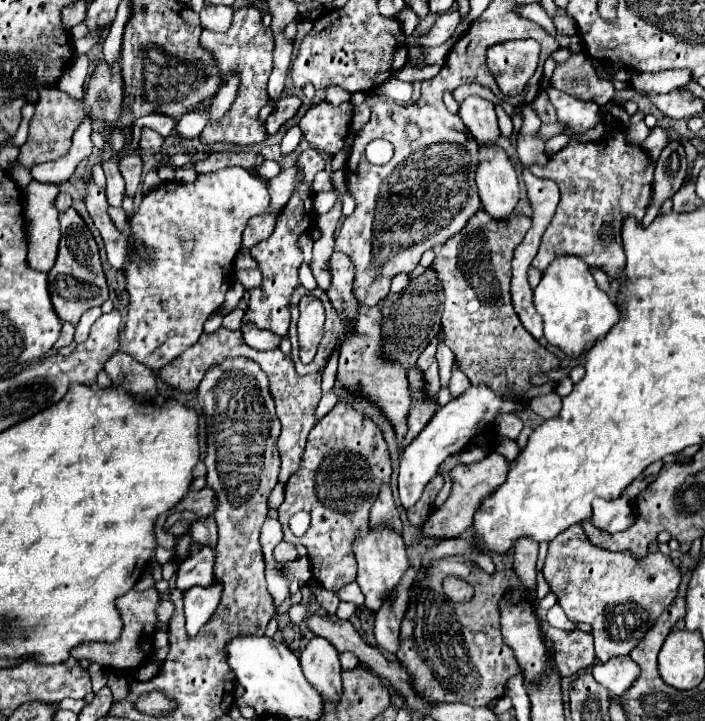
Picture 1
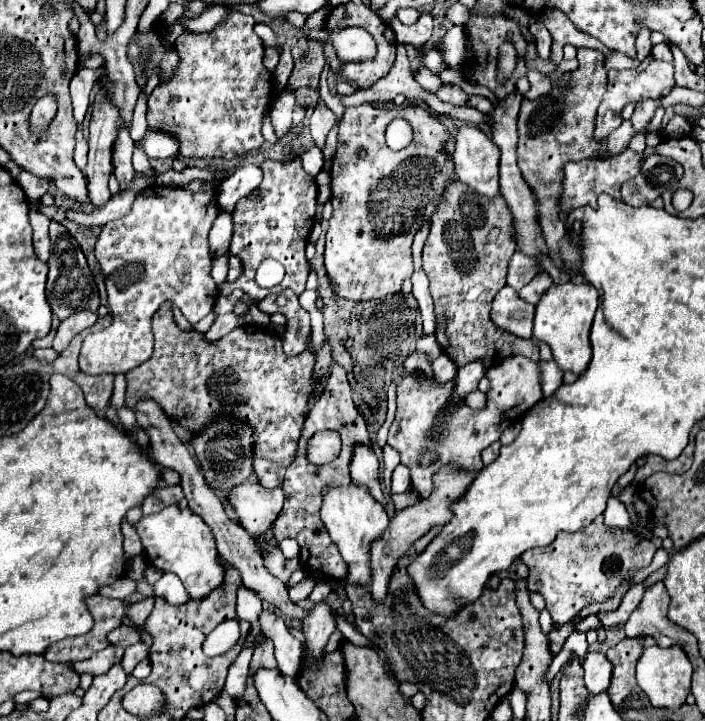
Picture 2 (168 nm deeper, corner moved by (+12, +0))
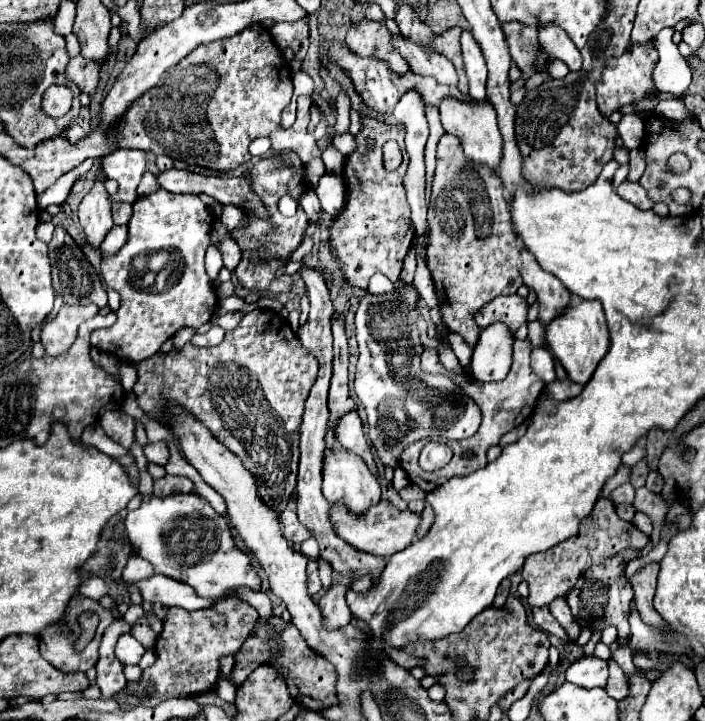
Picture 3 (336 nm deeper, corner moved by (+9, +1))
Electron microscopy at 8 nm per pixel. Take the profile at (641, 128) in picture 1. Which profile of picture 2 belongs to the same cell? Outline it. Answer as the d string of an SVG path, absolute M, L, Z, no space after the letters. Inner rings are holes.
M578 48L578 68L570 74L568 82L564 84L554 84L552 86L552 92L548 96L540 96L536 100L528 100L524 98L522 100L522 106L520 106L520 114L518 114L518 136L520 136L520 142L518 142L518 166L522 170L522 176L524 180L528 182L528 186L532 188L532 192L536 194L538 198L538 210L540 210L540 226L542 226L542 232L544 232L544 240L550 248L550 256L554 260L554 264L558 266L558 270L562 272L562 282L564 280L572 280L572 282L580 282L578 276L570 276L566 274L566 268L576 268L576 264L580 262L580 254L578 250L574 250L570 246L570 242L566 240L566 226L564 222L560 220L560 196L562 196L562 168L566 162L570 160L594 160L594 158L612 158L616 154L620 154L622 150L628 148L628 142L630 138L636 134L634 126L630 122L622 122L620 128L616 128L614 132L608 134L606 140L598 142L592 132L594 132L594 122L596 122L596 110L598 110L598 104L602 102L602 94L606 92L606 68L604 68L604 54L598 52L598 50L590 50L590 48Z

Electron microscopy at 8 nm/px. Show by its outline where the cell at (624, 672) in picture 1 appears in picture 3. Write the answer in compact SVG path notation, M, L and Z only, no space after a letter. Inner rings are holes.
M587 655L575 663L571 663L571 667L567 669L567 681L575 683L579 687L585 689L593 689L593 687L605 687L607 683L607 661Z

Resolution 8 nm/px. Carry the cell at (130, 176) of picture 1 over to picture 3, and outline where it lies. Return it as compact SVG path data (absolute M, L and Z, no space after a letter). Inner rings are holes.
M113 203L113 221L115 225L127 225L127 221L131 219L131 205L129 203Z

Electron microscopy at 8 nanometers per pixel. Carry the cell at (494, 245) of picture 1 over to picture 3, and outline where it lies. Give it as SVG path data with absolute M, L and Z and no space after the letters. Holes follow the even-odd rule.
M449 133L437 143L437 169L431 191L427 267L435 283L441 317L449 331L459 333L469 347L475 347L481 333L475 323L475 313L499 295L517 293L523 283L519 275L519 241L511 225L511 209L503 197L499 175L491 175L487 167L467 163L459 139Z

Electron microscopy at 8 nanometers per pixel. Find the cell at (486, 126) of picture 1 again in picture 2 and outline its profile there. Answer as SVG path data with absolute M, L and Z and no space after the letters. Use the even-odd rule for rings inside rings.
M442 82L442 88L436 90L436 96L444 102L450 102L450 104L458 104L458 106L464 106L466 100L468 100L468 94L456 86L456 84L450 84L450 82Z

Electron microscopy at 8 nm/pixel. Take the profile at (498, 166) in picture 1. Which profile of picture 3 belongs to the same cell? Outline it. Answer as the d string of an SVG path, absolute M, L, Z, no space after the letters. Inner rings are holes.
M445 99L439 105L441 123L447 133L455 135L465 151L465 157L477 165L485 165L491 171L497 171L501 159L503 159L503 137L497 127L497 115L495 109L487 107L487 103L463 103L457 99Z

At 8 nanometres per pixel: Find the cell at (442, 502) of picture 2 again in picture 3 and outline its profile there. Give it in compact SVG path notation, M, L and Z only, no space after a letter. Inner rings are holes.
M381 501L379 507L371 507L371 511L363 515L363 519L353 519L353 517L355 515L347 515L343 507L331 509L331 523L337 535L347 543L351 543L353 547L357 547L359 551L365 551L371 555L395 555L397 551L405 549L407 545L411 545L413 535L421 523L421 513L409 513L409 509L399 511L387 501Z

